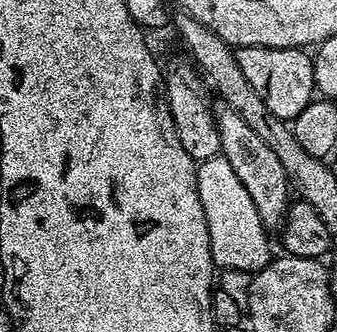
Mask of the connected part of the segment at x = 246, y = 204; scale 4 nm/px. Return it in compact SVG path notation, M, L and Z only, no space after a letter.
M219 155L201 162L197 166L197 171L200 207L204 207L204 219L208 223L208 239L215 266L219 270L244 271L251 275L259 273L272 260L272 252L270 253L270 241L266 238L269 237L268 231L260 223L256 203L252 203L252 195L248 195L248 191L244 191L244 183L240 183L240 179L236 179L236 171L232 171L232 166L224 156Z

